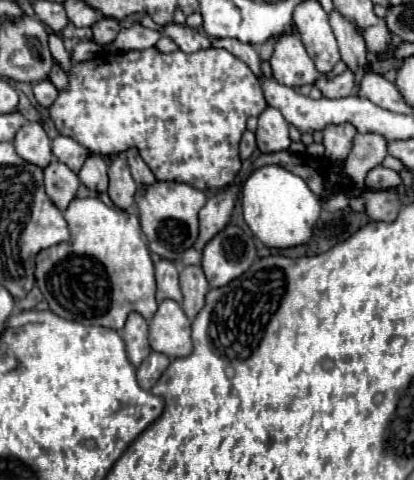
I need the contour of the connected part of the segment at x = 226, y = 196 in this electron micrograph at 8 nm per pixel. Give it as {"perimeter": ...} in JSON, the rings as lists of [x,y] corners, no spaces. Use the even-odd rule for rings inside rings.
{"perimeter":[[[230,185],[228,189],[212,195],[206,205],[200,209],[198,213],[198,219],[200,219],[200,233],[198,233],[198,239],[194,243],[194,249],[202,251],[202,247],[218,233],[222,231],[230,217],[232,217],[232,209],[234,209],[234,203],[240,195],[240,189],[238,185]]]}

